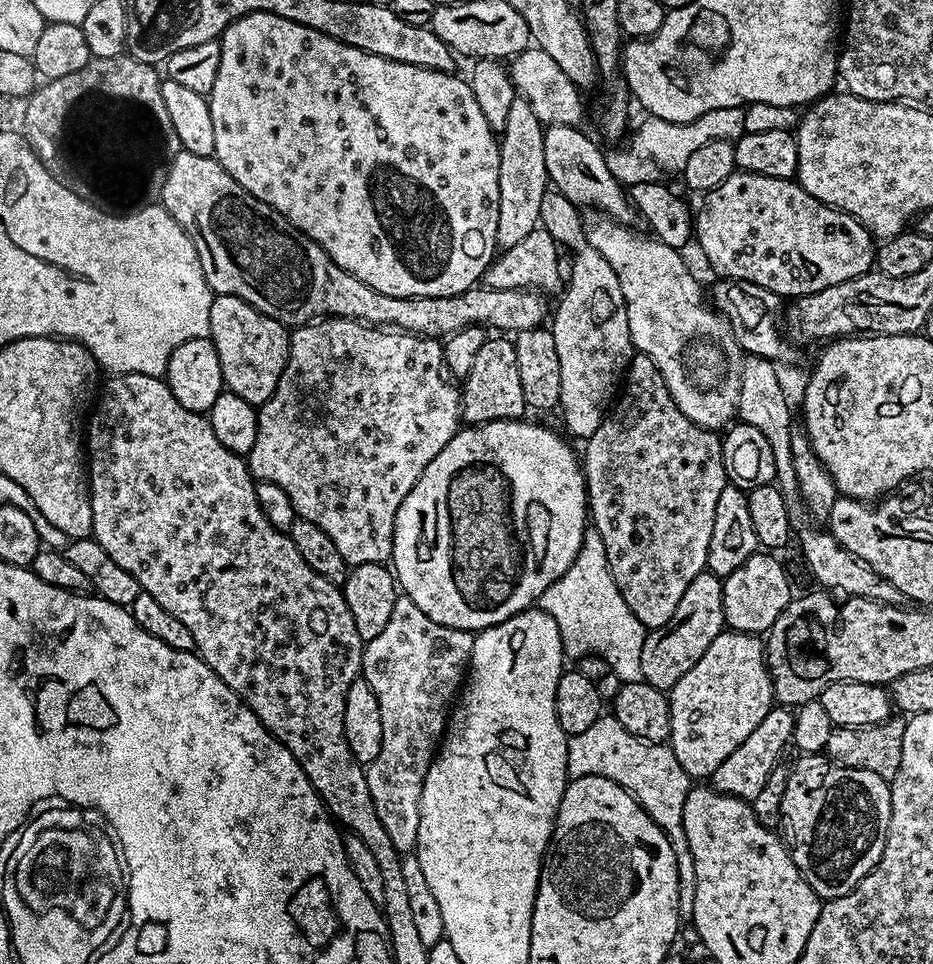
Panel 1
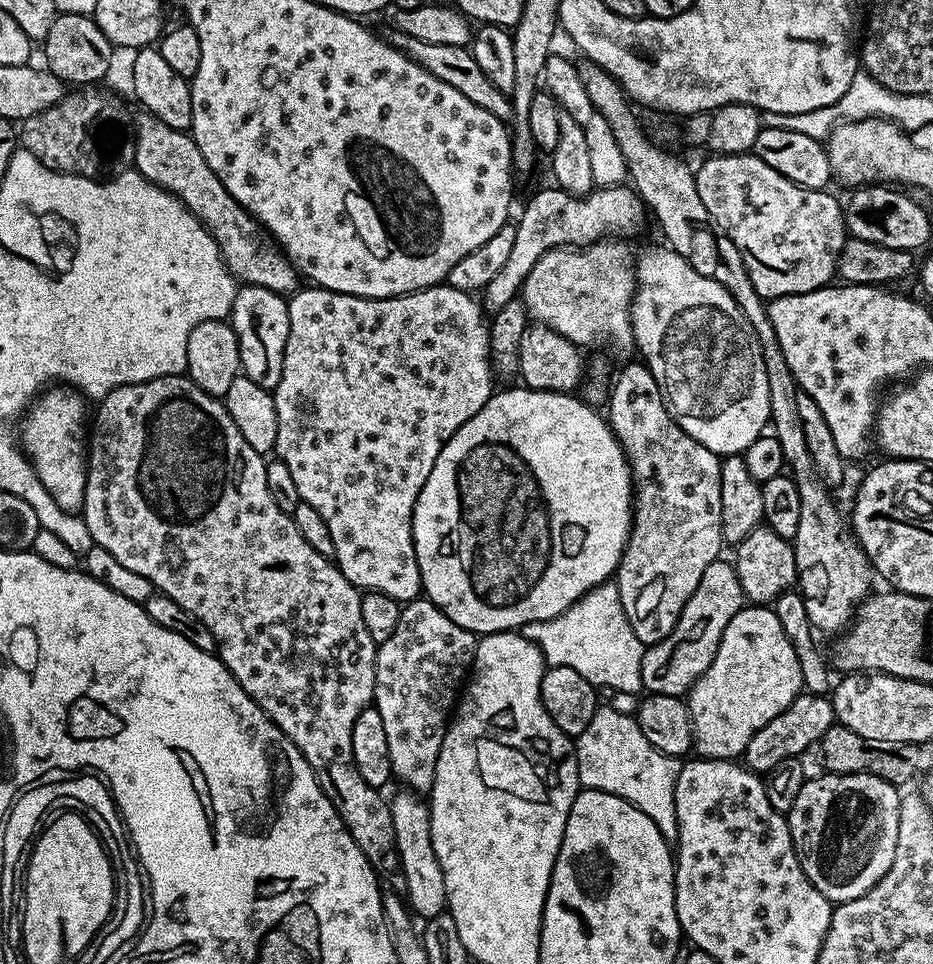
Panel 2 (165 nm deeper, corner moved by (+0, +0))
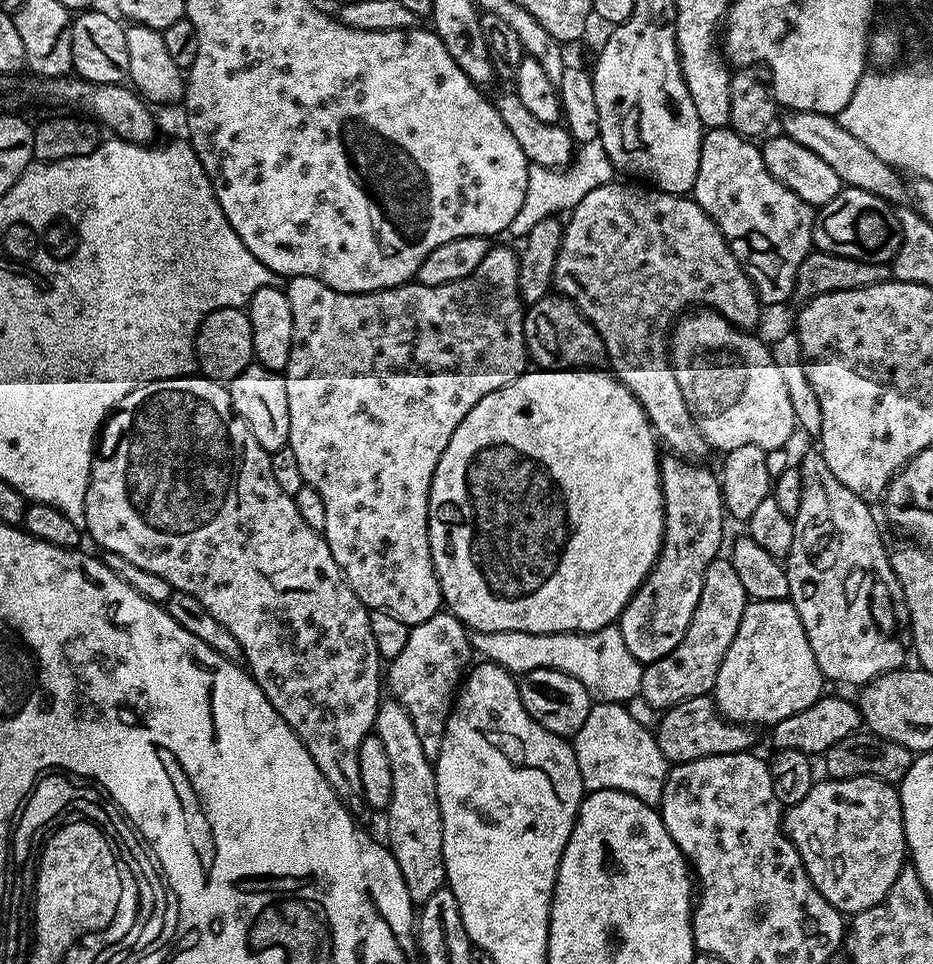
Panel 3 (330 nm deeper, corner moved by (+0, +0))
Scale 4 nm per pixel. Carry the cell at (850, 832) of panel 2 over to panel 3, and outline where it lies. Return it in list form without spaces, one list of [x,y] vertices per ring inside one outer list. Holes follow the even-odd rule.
[[[859,776],[813,783],[802,802],[783,813],[782,827],[798,850],[814,886],[841,914],[870,910],[906,867],[904,815],[899,791],[885,780]]]

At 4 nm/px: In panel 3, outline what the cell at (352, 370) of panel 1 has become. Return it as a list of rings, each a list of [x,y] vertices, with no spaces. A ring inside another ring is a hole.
[[[489,247],[482,266],[458,282],[446,282],[442,286],[422,286],[415,282],[400,284],[396,288],[384,288],[380,292],[339,292],[326,282],[309,276],[293,276],[287,281],[286,291],[290,298],[290,314],[294,314],[294,338],[290,350],[290,362],[283,370],[286,382],[286,402],[290,402],[290,434],[288,447],[294,450],[302,478],[307,487],[322,494],[326,506],[326,526],[323,530],[325,542],[330,546],[334,562],[338,562],[344,580],[354,594],[369,610],[389,612],[409,626],[426,622],[441,611],[440,587],[430,554],[430,486],[440,455],[446,450],[458,422],[494,390],[514,382],[522,373],[529,371],[528,347],[524,337],[524,313],[526,305],[518,290],[518,266],[520,261],[515,251],[508,248]]]

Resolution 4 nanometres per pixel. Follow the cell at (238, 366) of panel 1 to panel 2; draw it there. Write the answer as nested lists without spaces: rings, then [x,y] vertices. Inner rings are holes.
[[[253,284],[241,287],[234,298],[230,323],[238,338],[242,374],[258,386],[274,390],[282,378],[282,358],[286,354],[286,338],[290,334],[287,299]]]

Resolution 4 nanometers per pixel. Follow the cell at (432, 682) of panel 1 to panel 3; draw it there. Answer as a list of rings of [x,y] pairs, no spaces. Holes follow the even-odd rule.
[[[441,610],[434,614],[434,618],[426,618],[426,622],[409,627],[406,646],[398,654],[398,658],[387,665],[387,691],[389,688],[392,691],[389,692],[391,699],[398,701],[406,714],[410,714],[410,722],[414,722],[414,730],[418,734],[418,742],[422,742],[426,758],[433,762],[442,750],[448,715],[452,712],[458,689],[469,667],[468,656],[472,655],[469,629],[451,612]]]

